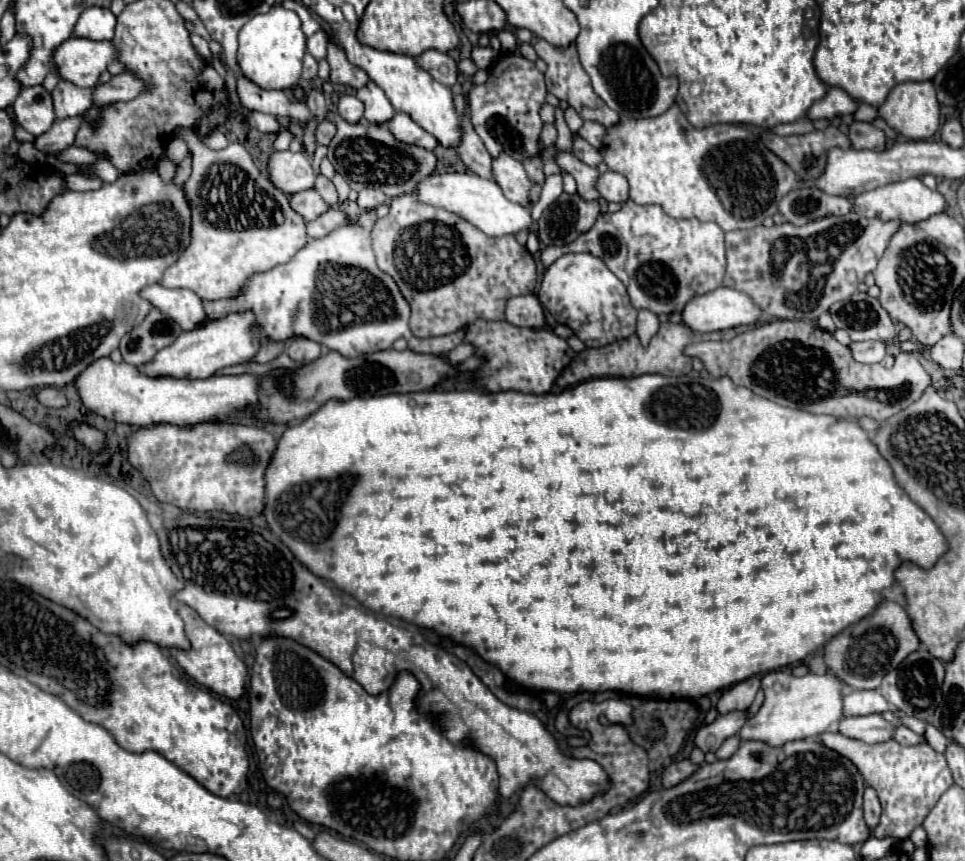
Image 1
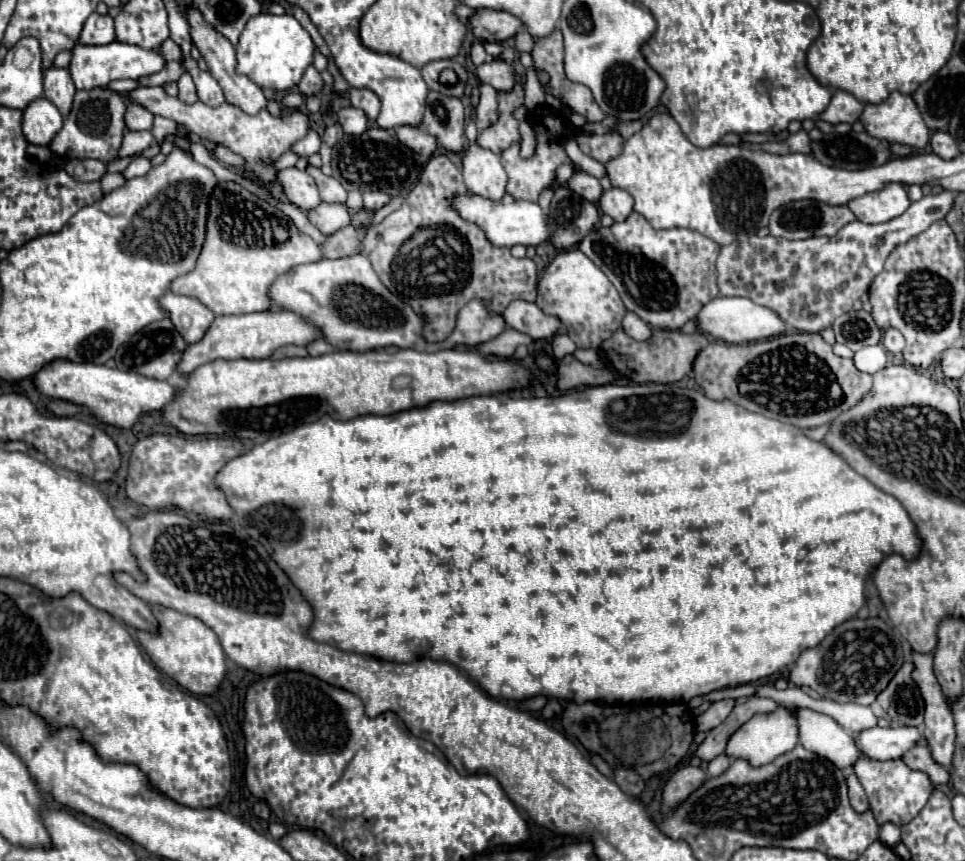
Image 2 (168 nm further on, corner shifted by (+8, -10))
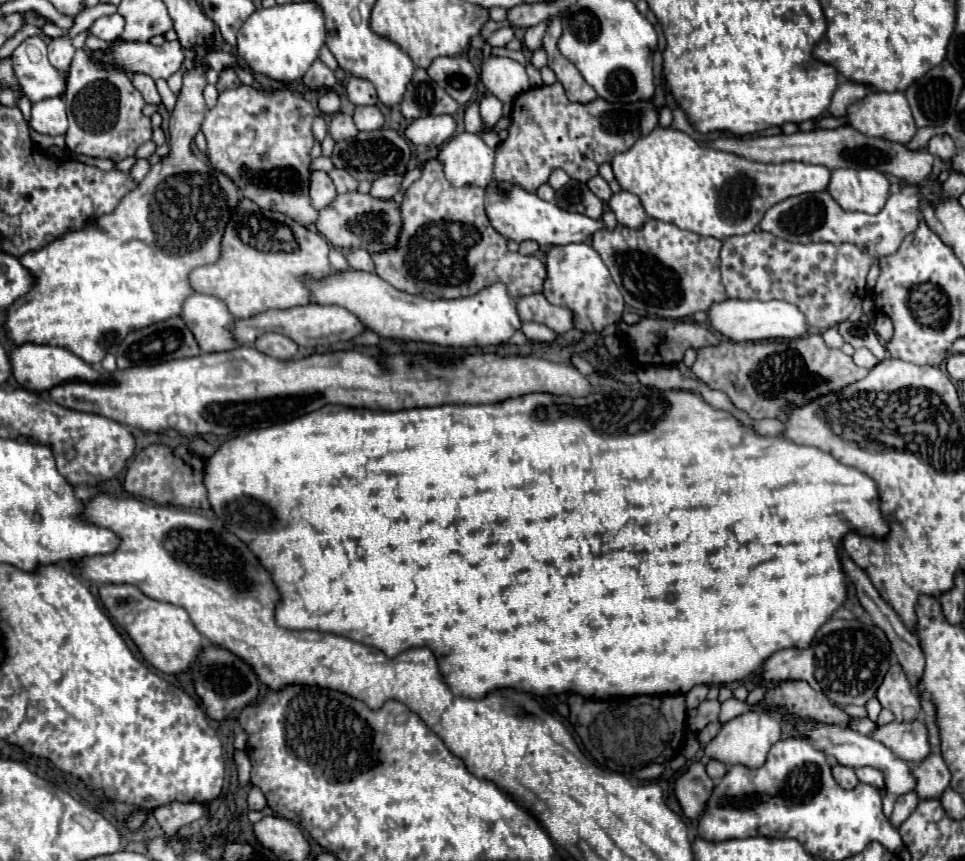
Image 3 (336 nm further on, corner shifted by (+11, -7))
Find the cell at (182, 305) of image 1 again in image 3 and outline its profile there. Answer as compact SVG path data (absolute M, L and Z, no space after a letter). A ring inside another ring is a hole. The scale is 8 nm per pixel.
M202 293L190 295L184 303L182 319L196 335L202 353L230 351L238 347L238 341L234 337L236 319L220 297Z

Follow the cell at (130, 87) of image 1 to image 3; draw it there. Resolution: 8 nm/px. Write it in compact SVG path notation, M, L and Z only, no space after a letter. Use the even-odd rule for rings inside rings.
M240 85L236 89L230 89L230 91L224 91L218 95L218 103L214 109L208 111L204 123L202 123L202 133L206 135L206 141L208 141L208 159L210 159L210 165L216 169L216 171L222 171L224 175L228 175L234 185L238 187L240 195L254 201L260 209L270 209L270 211L278 211L278 213L284 213L288 217L292 217L296 223L304 225L304 227L310 227L316 223L318 219L318 209L312 207L310 203L310 197L308 197L308 189L310 189L310 149L314 145L314 135L312 135L312 121L314 117L318 115L318 111L314 109L312 103L308 103L302 95L294 95L292 91L284 89L284 91L262 91L262 89L256 89L256 87L250 87L250 85Z

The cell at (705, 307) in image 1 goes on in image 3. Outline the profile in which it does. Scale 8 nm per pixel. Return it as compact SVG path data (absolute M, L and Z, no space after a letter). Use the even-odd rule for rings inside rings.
M726 299L724 303L714 303L708 309L710 323L716 331L732 341L760 341L760 339L796 339L808 333L808 323L804 313L788 301L742 301Z

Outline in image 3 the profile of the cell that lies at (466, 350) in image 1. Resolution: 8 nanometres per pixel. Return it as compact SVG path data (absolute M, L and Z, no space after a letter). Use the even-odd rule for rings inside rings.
M524 323L524 325L522 325L522 333L524 333L530 341L536 341L536 343L558 339L558 333L552 331L550 327L542 325L542 323Z

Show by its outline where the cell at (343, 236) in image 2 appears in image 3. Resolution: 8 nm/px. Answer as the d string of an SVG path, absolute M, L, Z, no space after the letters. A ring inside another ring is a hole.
M348 251L346 253L346 259L350 261L352 269L356 271L368 271L368 273L374 273L374 261L370 257L368 251Z

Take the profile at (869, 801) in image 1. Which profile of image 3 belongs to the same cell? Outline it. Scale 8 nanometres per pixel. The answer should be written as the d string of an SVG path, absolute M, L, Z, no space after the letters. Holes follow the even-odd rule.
M834 763L832 765L832 775L840 783L840 787L844 787L844 789L852 789L858 783L858 777L856 777L856 773L854 773L852 767L844 767L844 765Z

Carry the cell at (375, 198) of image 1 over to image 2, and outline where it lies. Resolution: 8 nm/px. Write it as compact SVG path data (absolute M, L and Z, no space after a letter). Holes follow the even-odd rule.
M367 192L367 194L363 194L363 208L367 208L367 210L379 210L389 200L391 198L387 194L383 194L383 192Z

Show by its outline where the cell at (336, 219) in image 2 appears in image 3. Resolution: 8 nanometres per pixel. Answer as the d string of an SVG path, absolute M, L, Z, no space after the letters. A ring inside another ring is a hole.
M344 193L338 195L336 201L320 211L316 221L316 229L336 247L344 251L352 249L366 249L368 253L384 253L394 249L400 231L402 231L402 213L400 205L394 199L378 199L370 193Z

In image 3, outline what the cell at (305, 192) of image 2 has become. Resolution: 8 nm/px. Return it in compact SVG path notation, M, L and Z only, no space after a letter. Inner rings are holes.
M312 171L312 183L310 183L310 199L316 209L328 207L336 199L336 187L326 171Z

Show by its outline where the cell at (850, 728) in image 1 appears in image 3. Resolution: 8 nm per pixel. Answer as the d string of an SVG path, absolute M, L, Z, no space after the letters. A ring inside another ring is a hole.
M892 721L888 725L876 727L872 737L890 747L894 755L900 755L900 759L904 761L918 763L932 753L932 745L928 741L928 727L922 721Z

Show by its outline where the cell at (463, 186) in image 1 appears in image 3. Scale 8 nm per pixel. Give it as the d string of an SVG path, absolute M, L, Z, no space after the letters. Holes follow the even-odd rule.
M492 179L486 187L486 211L490 217L490 223L500 231L506 239L514 239L516 243L534 239L540 245L566 245L566 243L582 243L588 241L598 229L600 221L592 219L582 213L572 213L560 209L556 203L542 201L536 193L530 193L522 189L520 185L508 183L508 181L496 181Z

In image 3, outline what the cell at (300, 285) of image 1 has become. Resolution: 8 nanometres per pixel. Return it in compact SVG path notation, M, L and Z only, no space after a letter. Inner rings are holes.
M348 271L334 273L322 281L312 281L310 287L316 303L336 303L340 307L348 307L348 311L364 319L368 329L374 329L378 335L388 339L422 341L454 349L482 349L506 343L522 327L516 299L508 293L504 283L494 283L492 287L462 299L426 299L422 295L398 291L374 273Z

